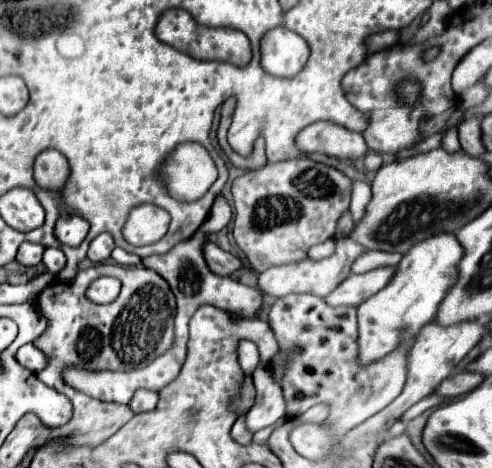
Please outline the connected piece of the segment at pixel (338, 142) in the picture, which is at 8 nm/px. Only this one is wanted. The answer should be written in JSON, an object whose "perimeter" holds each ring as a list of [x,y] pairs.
{"perimeter":[[[323,121],[305,127],[297,137],[297,145],[305,153],[323,153],[337,159],[359,159],[367,153],[365,139],[359,133]]]}

